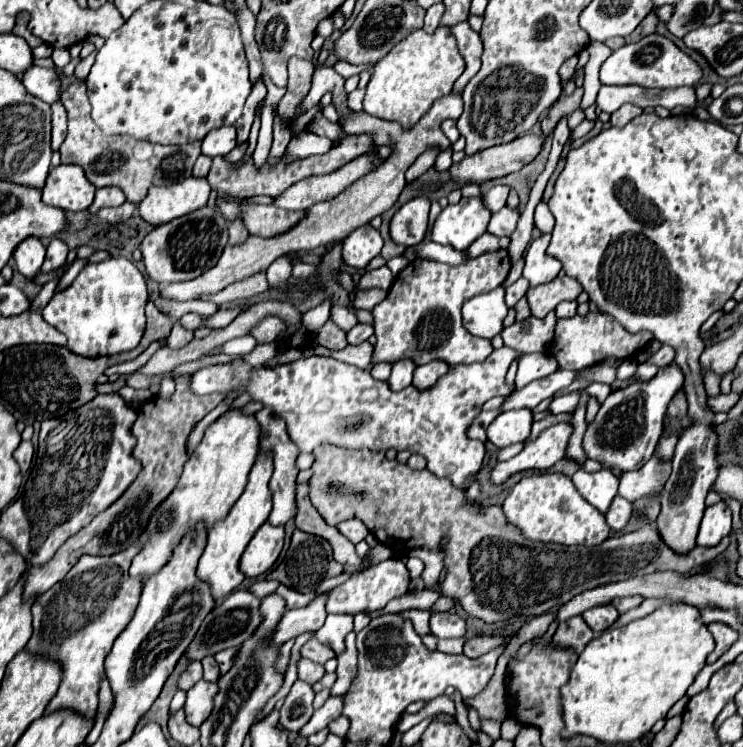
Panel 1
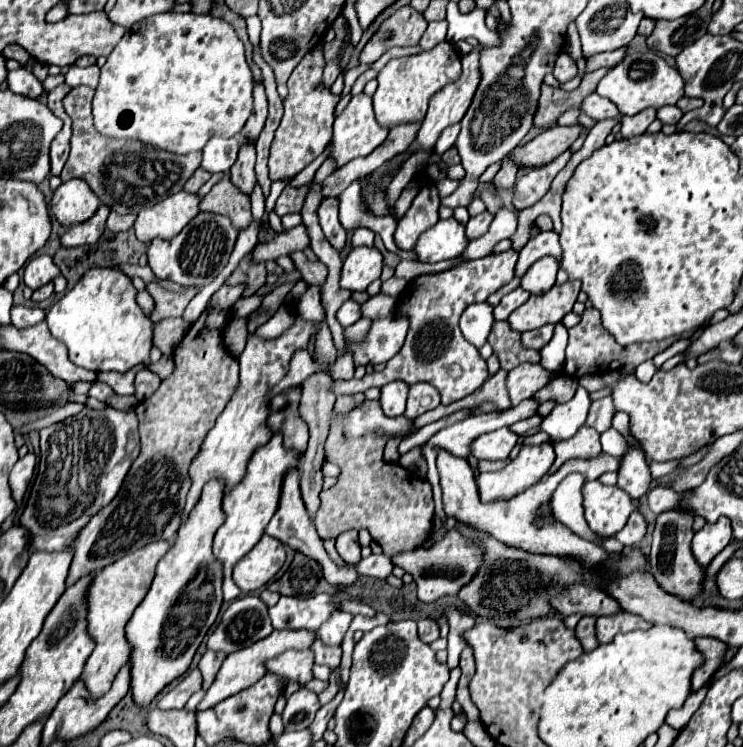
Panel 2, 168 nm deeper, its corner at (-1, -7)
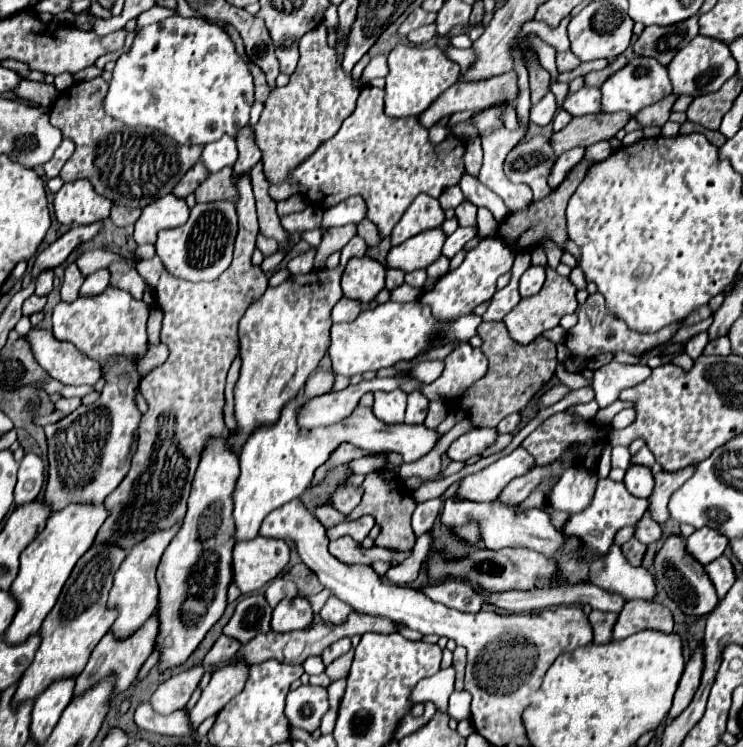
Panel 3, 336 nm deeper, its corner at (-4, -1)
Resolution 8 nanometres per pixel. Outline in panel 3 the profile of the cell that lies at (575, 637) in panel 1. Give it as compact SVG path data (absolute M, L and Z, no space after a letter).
M592 611L590 623L594 629L594 643L608 643L612 641L612 629L616 625L618 613L606 613L606 611Z

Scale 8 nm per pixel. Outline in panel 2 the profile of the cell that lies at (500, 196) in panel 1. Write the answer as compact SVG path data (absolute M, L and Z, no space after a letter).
M483 211L483 213L479 213L479 215L475 215L475 217L471 217L469 219L469 223L467 223L467 237L469 239L475 239L475 237L481 237L487 229L489 229L489 225L491 225L491 221L493 221L493 213L491 211Z

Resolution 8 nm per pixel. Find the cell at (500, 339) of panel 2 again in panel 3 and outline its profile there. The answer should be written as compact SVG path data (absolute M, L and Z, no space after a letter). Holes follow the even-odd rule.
M502 321L480 323L476 335L482 339L482 353L488 357L488 371L470 389L450 401L444 401L444 405L448 411L462 411L470 417L476 429L482 429L496 427L510 413L520 413L548 385L558 361L556 345L552 341L540 335L530 345L520 345L508 337ZM532 385L540 385L540 389L532 389Z

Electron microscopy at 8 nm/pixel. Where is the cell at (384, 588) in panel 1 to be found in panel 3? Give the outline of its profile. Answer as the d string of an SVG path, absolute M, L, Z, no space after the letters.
M304 597L282 599L274 607L274 615L272 615L274 631L286 633L286 631L296 631L296 629L306 629L310 623L312 623L312 609Z

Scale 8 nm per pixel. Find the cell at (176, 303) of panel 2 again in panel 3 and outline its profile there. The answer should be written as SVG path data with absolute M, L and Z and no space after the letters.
M244 175L236 183L238 187L238 237L236 237L236 247L234 247L234 261L224 271L216 281L212 283L192 283L184 281L178 277L172 277L160 257L152 257L148 261L138 261L136 271L146 279L148 285L156 291L156 301L160 309L164 311L164 321L162 321L162 333L160 341L168 345L168 359L152 369L142 381L140 381L140 393L148 403L148 411L142 415L142 421L138 425L138 447L136 453L132 455L132 465L124 481L106 497L104 505L110 511L108 519L100 527L96 535L96 543L108 541L116 543L124 549L132 549L132 545L140 543L144 537L150 533L170 527L178 521L184 519L186 515L186 501L190 495L190 483L194 479L194 471L200 461L200 453L204 443L212 437L218 437L226 431L224 425L224 381L226 373L238 355L238 321L242 319L244 311L252 301L256 301L268 287L268 277L260 267L254 267L250 263L252 253L254 253L254 241L258 235L258 219L256 219L256 201L252 195L252 185L250 177Z

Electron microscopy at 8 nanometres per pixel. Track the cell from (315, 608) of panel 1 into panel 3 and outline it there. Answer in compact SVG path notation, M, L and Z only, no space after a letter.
M240 661L238 665L218 669L212 675L210 685L202 691L200 701L190 711L188 721L192 721L192 729L196 731L204 719L218 713L234 695L238 695L246 683L246 677L248 677L248 665L244 665L244 661Z

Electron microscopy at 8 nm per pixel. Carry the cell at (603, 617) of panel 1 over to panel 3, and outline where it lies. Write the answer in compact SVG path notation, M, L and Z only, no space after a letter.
M632 599L624 605L616 627L614 627L614 639L624 639L630 637L632 633L652 629L660 633L672 633L672 613L658 605L658 603L648 603L642 599Z

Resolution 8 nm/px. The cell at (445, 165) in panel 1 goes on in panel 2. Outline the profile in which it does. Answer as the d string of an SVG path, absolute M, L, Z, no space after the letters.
M427 183L413 199L413 205L409 207L407 215L399 219L399 225L395 231L397 247L411 251L417 245L417 239L421 237L421 233L425 233L439 221L437 209L439 209L437 185Z

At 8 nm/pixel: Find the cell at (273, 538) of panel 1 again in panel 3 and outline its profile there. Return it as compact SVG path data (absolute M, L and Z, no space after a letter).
M256 537L234 547L234 583L242 595L262 589L288 565L288 545L282 539Z

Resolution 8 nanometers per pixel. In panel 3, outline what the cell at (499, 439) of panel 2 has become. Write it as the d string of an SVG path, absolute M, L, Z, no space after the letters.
M472 429L458 437L446 451L452 461L466 461L474 455L480 455L488 445L496 441L496 429Z

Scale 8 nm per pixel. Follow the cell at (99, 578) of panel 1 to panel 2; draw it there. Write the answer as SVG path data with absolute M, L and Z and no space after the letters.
M157 541L149 543L135 553L129 553L121 557L119 561L103 567L95 573L93 581L87 587L85 593L85 605L87 605L87 633L95 641L95 649L89 655L83 675L79 681L85 683L87 691L91 691L93 699L99 699L109 691L117 671L129 661L129 645L125 641L125 625L131 619L135 607L143 601L143 597L149 591L149 585L155 577L155 565L159 559L169 551L169 541Z

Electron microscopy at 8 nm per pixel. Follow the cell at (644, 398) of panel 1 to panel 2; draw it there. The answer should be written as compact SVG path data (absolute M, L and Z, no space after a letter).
M629 443L625 455L621 457L621 467L619 467L619 481L617 485L627 491L631 497L639 499L641 495L647 493L651 485L651 471L645 459L645 451L641 451L641 443Z

